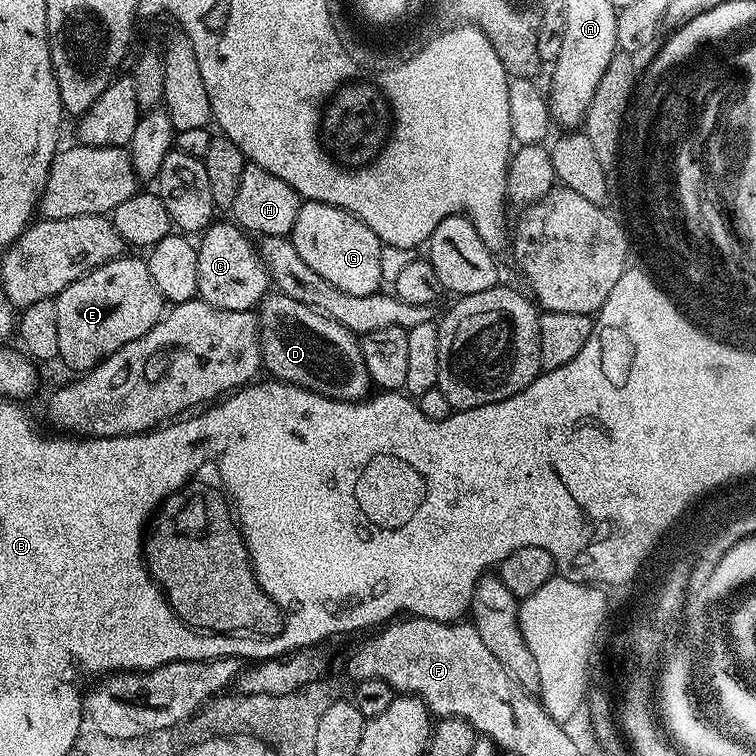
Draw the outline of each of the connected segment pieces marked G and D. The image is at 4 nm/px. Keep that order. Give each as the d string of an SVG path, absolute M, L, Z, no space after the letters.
M304 200L290 239L306 266L311 266L314 274L322 274L322 278L338 286L338 290L346 290L346 294L374 294L381 291L382 245L374 230L370 230L370 226L366 226L366 222L354 214L326 202Z
M283 294L265 296L258 319L262 364L269 377L335 400L363 400L369 395L373 382L362 358L360 340L346 326Z

